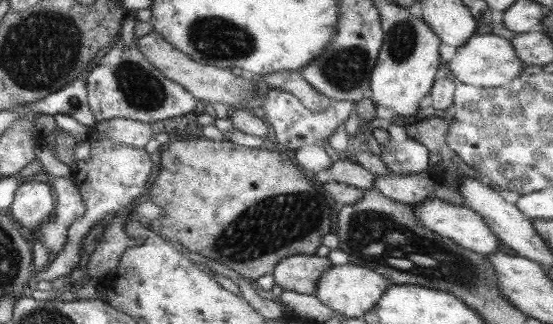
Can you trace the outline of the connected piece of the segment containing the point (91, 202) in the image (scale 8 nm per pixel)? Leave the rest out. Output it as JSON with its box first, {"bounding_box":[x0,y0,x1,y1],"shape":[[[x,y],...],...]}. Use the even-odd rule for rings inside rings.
{"bounding_box":[40,126,152,282],"shape":[[[94,126],[86,129],[85,139],[91,144],[90,157],[86,160],[76,161],[70,174],[70,180],[76,185],[78,193],[82,197],[85,212],[80,219],[74,220],[68,226],[65,245],[40,274],[40,280],[46,280],[46,282],[59,276],[68,276],[79,263],[78,244],[85,238],[87,231],[92,228],[92,224],[108,214],[116,216],[118,211],[132,207],[136,198],[146,190],[146,180],[152,170],[152,160],[148,158],[144,149],[109,141],[107,138],[103,138],[99,134],[99,130],[94,129]]]}

